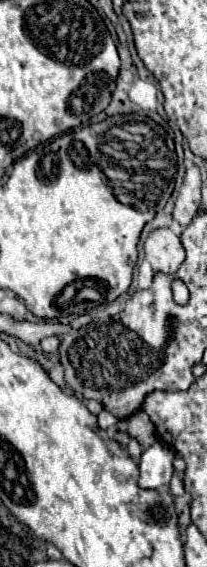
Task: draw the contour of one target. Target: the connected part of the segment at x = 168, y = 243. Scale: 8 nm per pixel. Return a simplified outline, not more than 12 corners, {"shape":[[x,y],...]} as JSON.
{"shape":[[170,227],[144,241],[154,271],[172,275],[184,263],[184,247]]}

